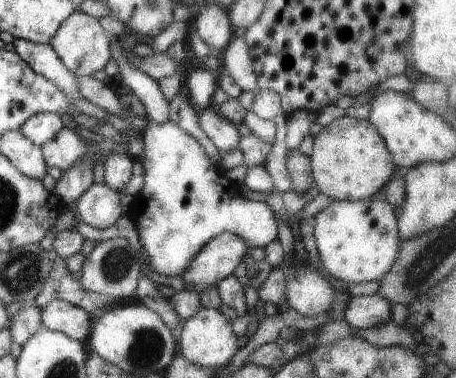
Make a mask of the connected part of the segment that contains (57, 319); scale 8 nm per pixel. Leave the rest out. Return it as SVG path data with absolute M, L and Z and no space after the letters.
M54 300L42 309L44 328L62 332L73 340L86 343L94 317L67 301Z

